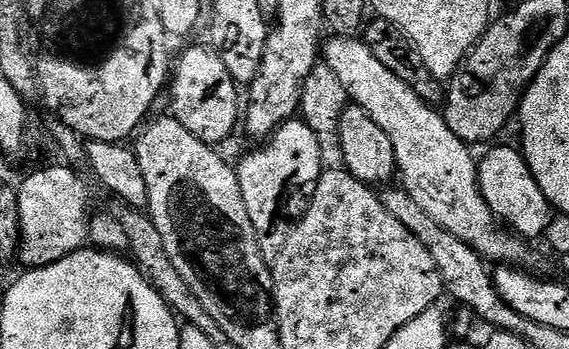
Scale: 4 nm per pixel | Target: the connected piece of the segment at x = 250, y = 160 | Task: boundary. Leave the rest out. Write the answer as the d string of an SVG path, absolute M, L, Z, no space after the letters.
M302 118L286 120L272 136L267 137L237 164L241 182L241 198L249 210L249 222L257 234L261 254L274 262L285 250L285 242L296 224L307 212L313 194L323 176L323 148L321 137Z

